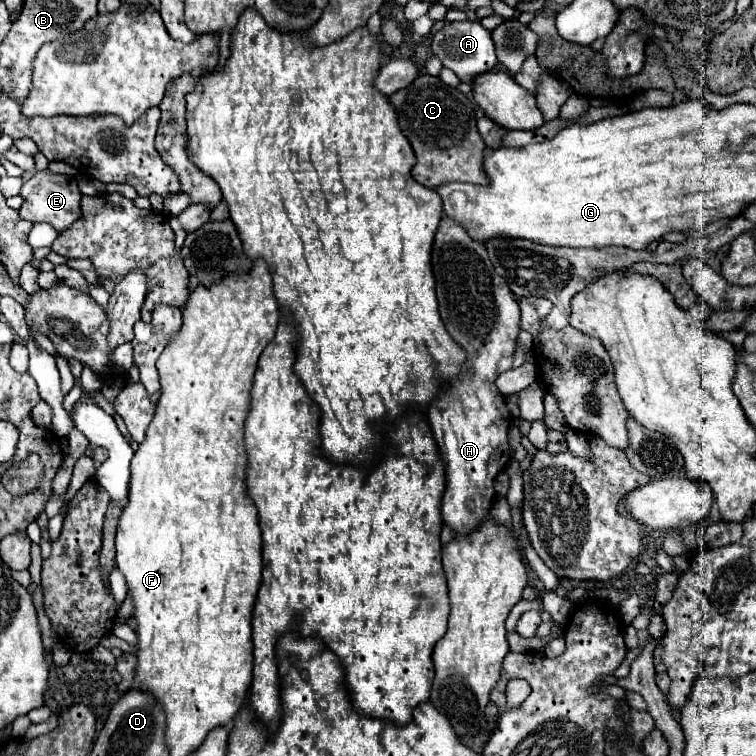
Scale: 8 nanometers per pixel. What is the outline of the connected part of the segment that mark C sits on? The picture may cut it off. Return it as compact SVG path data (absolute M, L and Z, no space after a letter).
M421 75L415 79L413 85L393 93L391 103L399 115L399 125L401 131L405 133L405 137L409 139L415 155L417 155L417 165L413 167L413 179L423 183L425 187L441 187L445 183L455 183L455 181L465 181L465 183L479 183L479 185L487 185L489 179L483 171L483 151L485 151L485 143L477 131L477 119L475 119L475 109L473 109L473 101L459 93L453 87L445 85L439 77L431 77L431 75Z

